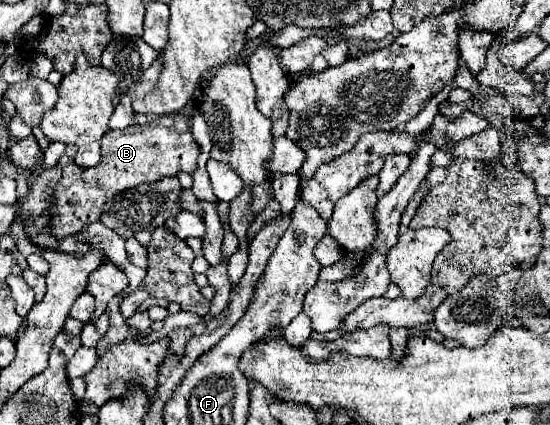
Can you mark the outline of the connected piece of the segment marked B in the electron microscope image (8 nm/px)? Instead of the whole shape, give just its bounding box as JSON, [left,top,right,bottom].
[53,114,201,238]

